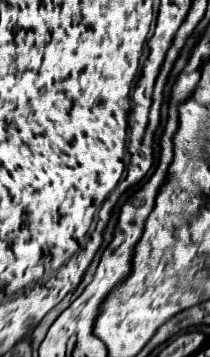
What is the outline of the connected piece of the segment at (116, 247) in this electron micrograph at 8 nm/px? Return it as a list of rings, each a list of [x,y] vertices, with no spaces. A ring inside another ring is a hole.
[[[169,159],[169,163],[163,163],[155,169],[155,173],[151,175],[151,179],[121,207],[121,215],[119,215],[119,223],[117,223],[117,229],[115,229],[115,237],[113,241],[107,245],[107,249],[103,251],[103,257],[101,257],[101,263],[95,271],[95,277],[93,281],[87,285],[87,289],[81,293],[79,297],[79,321],[87,321],[89,325],[95,325],[95,319],[97,319],[97,313],[101,309],[101,305],[105,303],[105,299],[109,297],[109,293],[129,277],[131,273],[131,257],[133,257],[133,249],[137,247],[141,235],[143,235],[143,225],[145,225],[145,219],[149,217],[149,213],[153,211],[153,205],[155,205],[155,197],[157,193],[161,191],[163,183],[167,181],[167,175],[169,175],[169,165],[173,163],[173,159]],[[135,201],[141,201],[141,205],[137,207]]]

